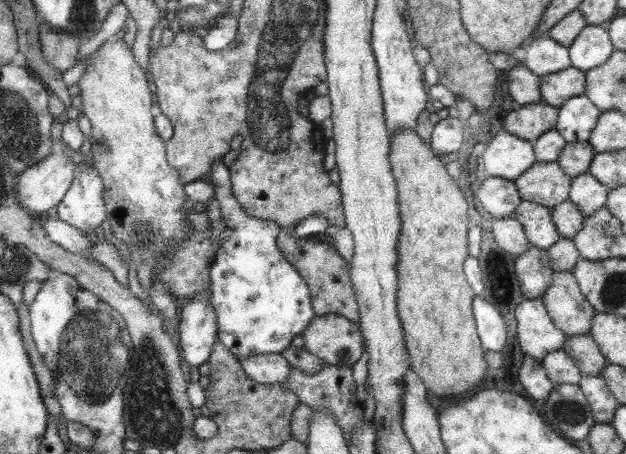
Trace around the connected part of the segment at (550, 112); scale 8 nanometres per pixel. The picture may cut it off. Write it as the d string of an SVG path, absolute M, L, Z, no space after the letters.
M540 102L528 104L519 111L511 111L503 129L519 138L535 140L547 131L557 128L559 108Z

